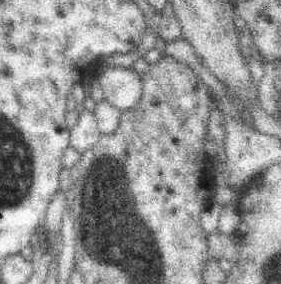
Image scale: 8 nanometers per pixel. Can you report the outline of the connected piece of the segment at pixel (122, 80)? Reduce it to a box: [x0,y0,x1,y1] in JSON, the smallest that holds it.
[98,68,141,115]

